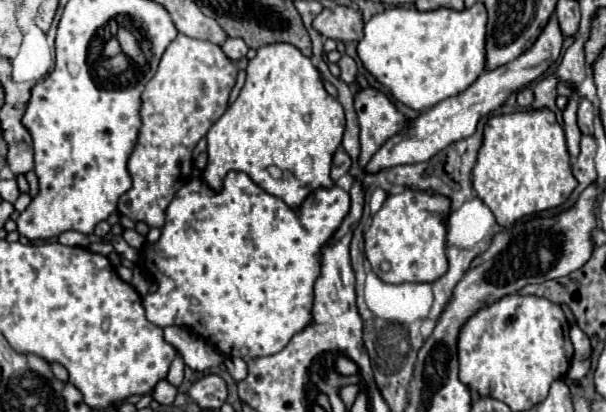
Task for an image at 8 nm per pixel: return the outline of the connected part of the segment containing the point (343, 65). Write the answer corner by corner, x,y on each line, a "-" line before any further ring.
347,54
341,56
341,60
337,62
337,66
341,68
341,80
345,84
353,84
355,82
355,74
357,74
357,64
353,58
349,58

